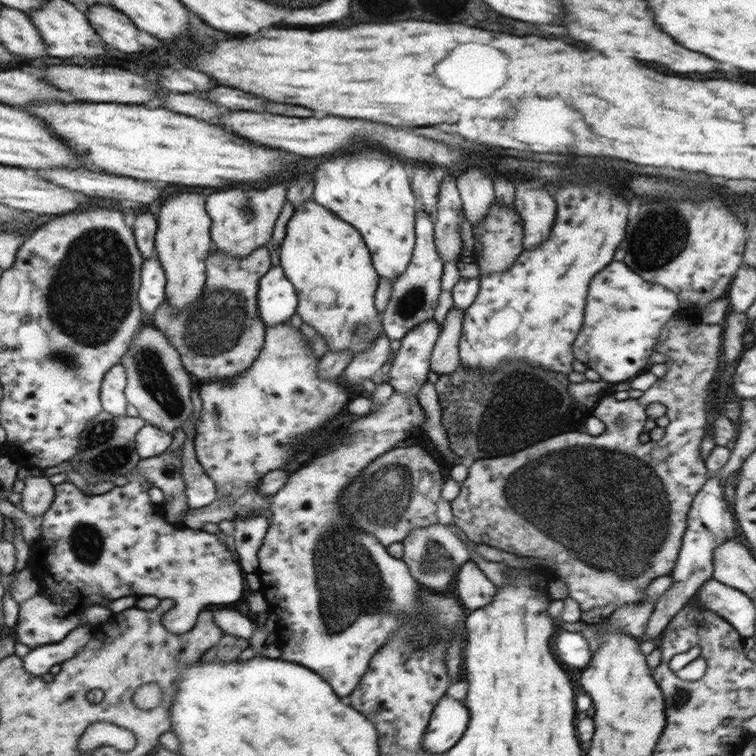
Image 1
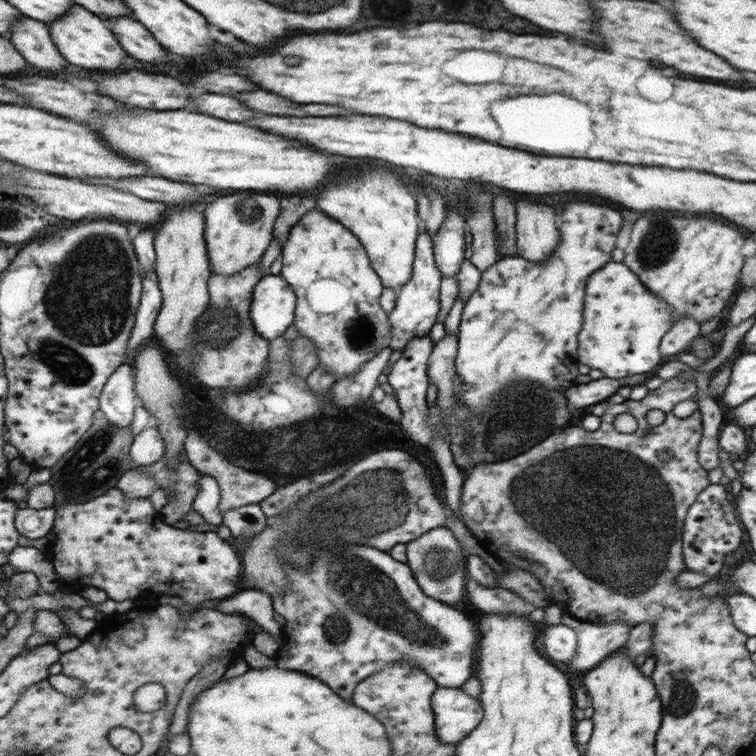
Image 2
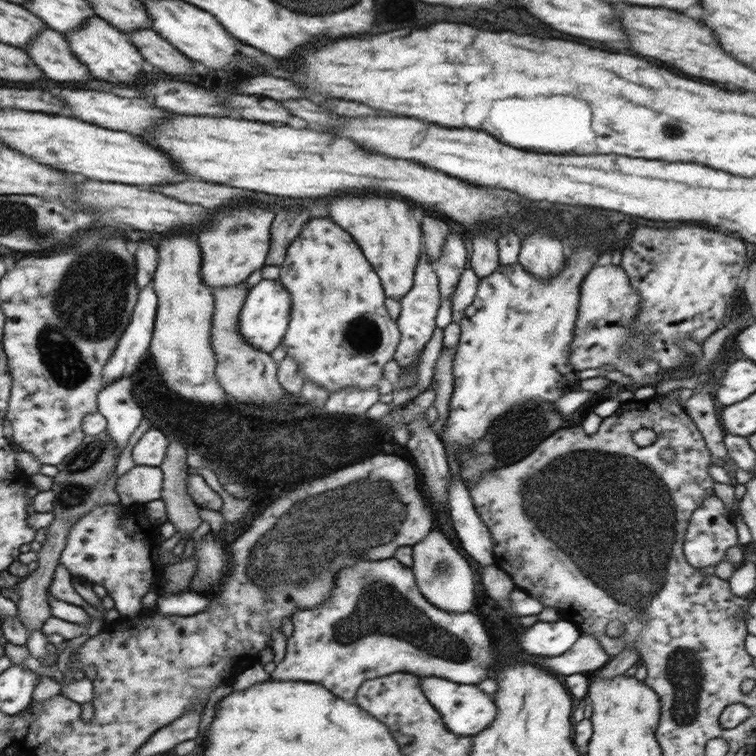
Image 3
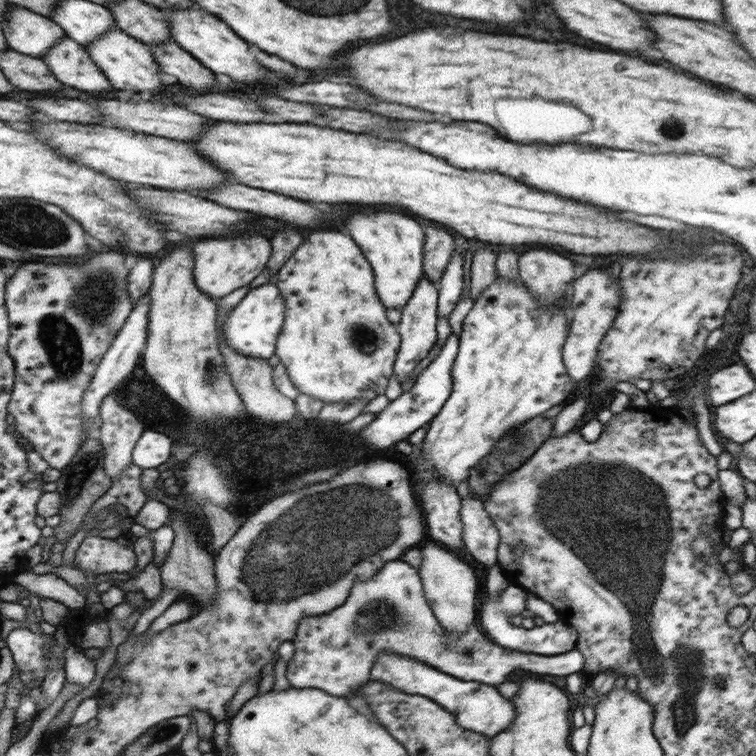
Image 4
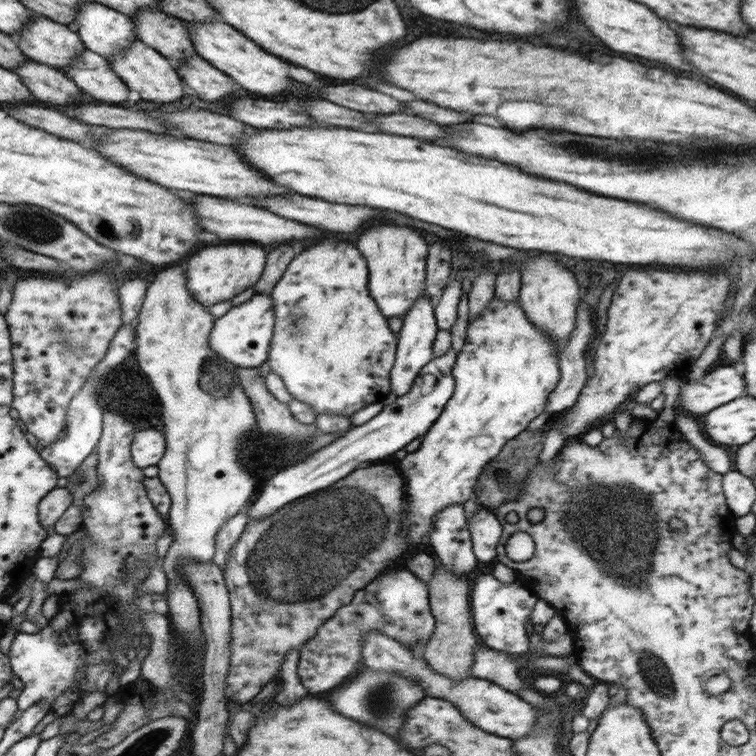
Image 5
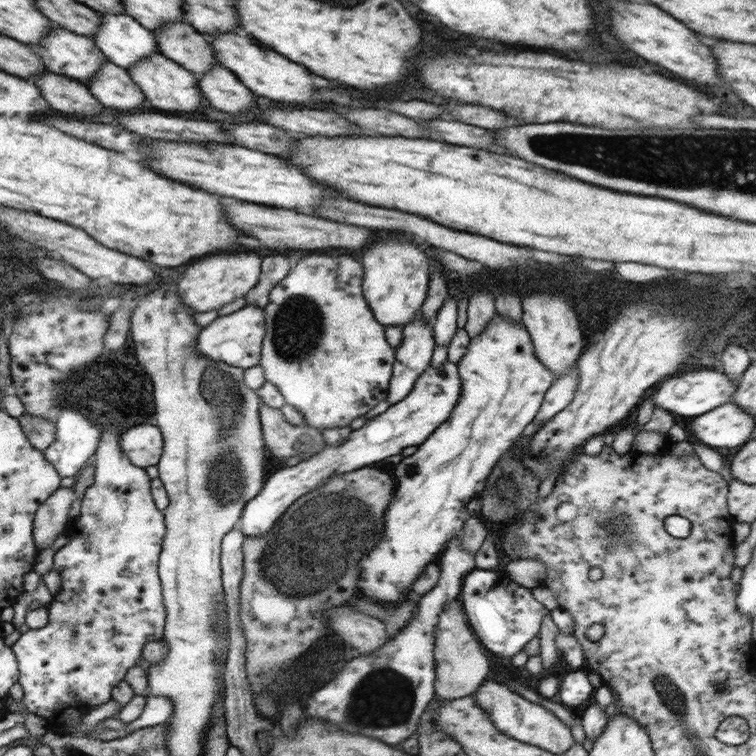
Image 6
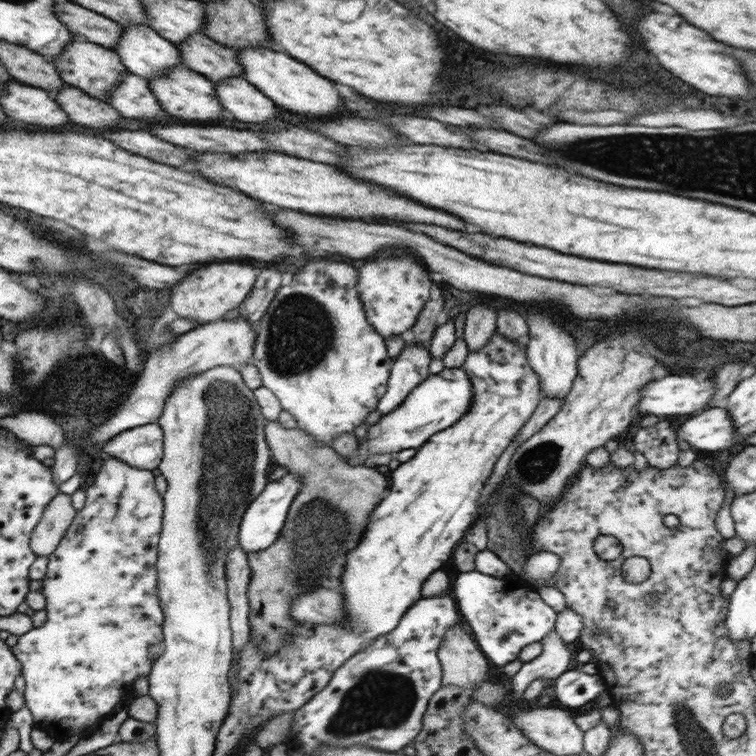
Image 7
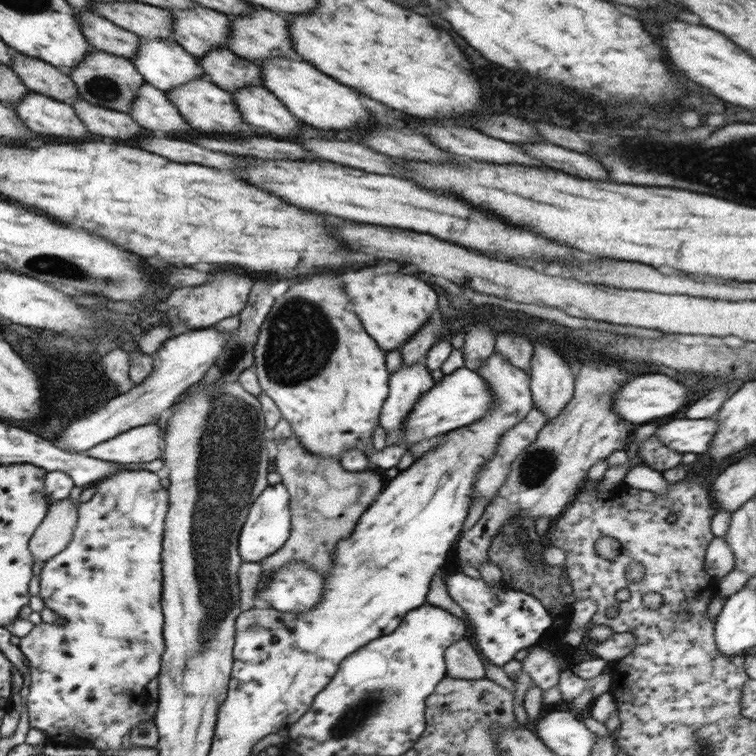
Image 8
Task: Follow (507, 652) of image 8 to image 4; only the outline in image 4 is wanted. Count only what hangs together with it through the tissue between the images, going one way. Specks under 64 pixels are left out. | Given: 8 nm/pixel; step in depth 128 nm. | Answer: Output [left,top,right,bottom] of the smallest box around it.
[476,584,577,655]

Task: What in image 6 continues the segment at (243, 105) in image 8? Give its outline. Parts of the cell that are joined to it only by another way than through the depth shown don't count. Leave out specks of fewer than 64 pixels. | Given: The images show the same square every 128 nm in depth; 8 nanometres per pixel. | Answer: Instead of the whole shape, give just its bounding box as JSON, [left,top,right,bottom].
[196,65,254,112]

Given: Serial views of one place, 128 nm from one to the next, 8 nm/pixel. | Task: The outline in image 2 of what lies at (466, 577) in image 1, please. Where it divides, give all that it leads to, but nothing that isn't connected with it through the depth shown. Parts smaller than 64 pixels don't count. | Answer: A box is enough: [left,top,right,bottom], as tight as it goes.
[466,578,535,615]

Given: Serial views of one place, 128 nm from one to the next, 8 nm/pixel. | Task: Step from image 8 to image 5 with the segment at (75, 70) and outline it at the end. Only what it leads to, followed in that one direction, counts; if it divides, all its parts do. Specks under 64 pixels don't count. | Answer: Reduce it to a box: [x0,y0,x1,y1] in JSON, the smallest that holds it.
[12,18,86,70]

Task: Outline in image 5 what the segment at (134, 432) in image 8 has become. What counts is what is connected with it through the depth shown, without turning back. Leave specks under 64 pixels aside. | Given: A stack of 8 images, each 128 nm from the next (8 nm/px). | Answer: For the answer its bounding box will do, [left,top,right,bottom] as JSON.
[131,429,166,469]

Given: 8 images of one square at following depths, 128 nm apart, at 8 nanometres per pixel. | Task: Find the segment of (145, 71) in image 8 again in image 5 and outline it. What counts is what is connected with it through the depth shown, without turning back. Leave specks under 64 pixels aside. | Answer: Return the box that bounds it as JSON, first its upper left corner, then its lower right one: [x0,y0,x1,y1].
[70,1,137,60]

